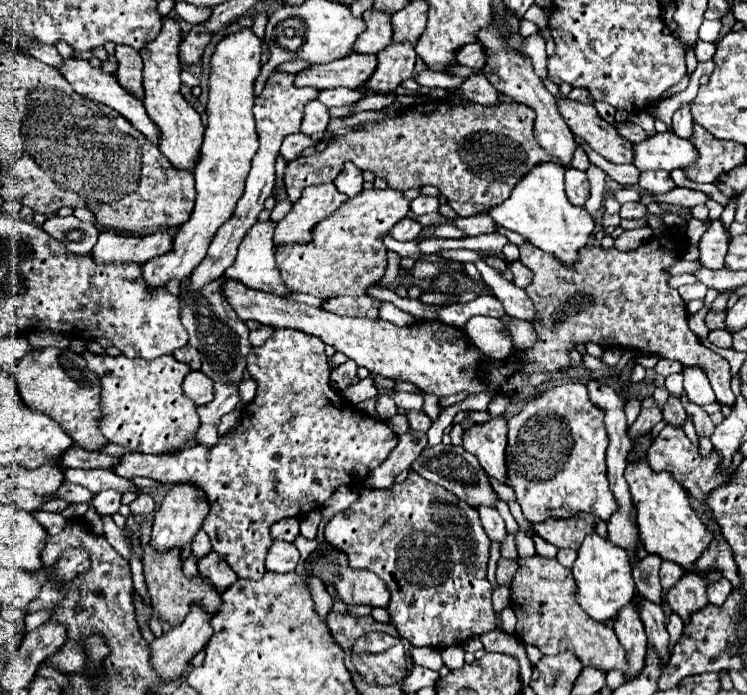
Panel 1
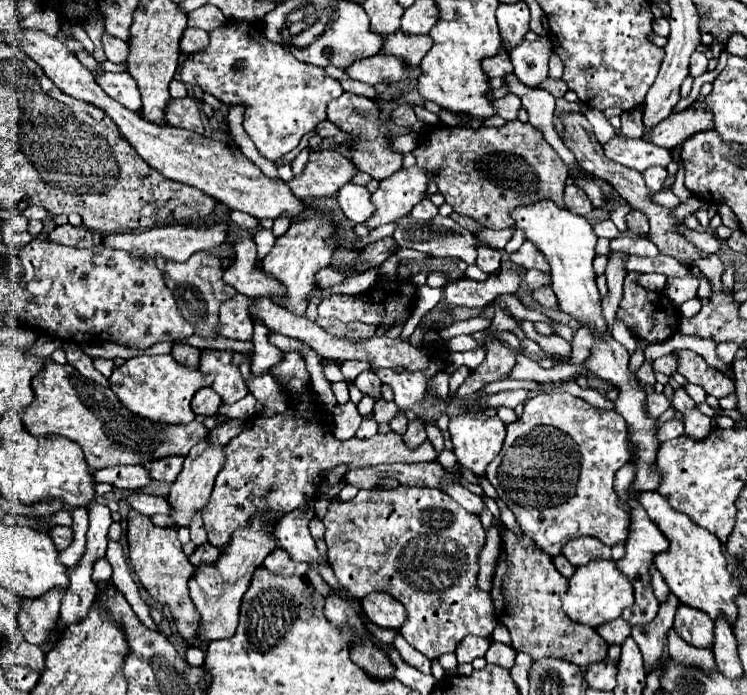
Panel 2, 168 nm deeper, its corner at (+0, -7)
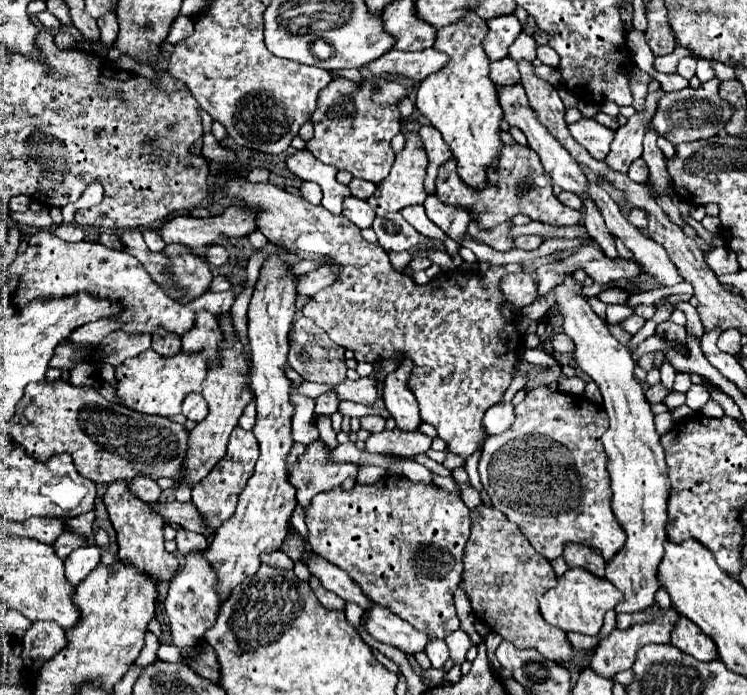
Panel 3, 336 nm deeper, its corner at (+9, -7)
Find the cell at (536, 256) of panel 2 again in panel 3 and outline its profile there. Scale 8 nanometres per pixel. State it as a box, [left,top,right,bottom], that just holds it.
[515,236,541,250]

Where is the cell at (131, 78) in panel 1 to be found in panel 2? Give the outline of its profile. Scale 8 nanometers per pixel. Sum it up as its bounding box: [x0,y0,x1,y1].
[102,32,128,64]

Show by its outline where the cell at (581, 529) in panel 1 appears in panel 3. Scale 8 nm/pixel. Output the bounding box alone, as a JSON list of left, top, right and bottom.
[563,544,605,576]

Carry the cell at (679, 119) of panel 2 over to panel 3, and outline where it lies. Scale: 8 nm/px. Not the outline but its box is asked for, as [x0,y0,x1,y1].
[653,78,731,144]

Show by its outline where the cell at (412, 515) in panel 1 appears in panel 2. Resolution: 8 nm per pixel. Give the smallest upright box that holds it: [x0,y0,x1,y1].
[322,486,496,660]

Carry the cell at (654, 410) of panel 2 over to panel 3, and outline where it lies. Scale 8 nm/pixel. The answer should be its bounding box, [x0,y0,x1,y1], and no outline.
[645,384,669,404]

